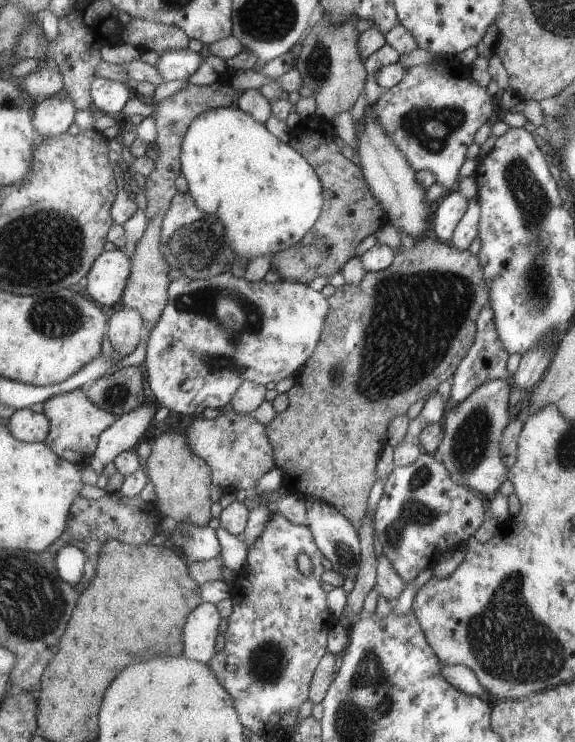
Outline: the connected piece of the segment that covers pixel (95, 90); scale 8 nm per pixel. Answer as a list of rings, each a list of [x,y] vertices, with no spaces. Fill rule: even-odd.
[[[94,77],[90,82],[90,102],[106,115],[120,111],[131,96],[132,90],[127,90],[123,83],[103,77]]]

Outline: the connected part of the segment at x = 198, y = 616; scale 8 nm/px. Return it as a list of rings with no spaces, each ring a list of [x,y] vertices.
[[[202,602],[188,615],[181,631],[184,640],[182,655],[185,658],[200,663],[208,662],[214,655],[213,645],[219,619],[215,603]]]

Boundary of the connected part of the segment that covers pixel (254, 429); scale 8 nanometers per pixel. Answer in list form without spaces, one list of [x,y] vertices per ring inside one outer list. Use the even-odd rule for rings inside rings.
[[[225,407],[213,419],[197,418],[185,428],[192,451],[212,468],[213,482],[221,482],[223,492],[245,490],[251,494],[256,482],[275,466],[275,452],[267,428],[250,413],[241,415]]]

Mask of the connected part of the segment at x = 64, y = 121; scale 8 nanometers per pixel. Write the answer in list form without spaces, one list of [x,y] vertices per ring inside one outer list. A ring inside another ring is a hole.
[[[55,96],[39,99],[33,115],[33,128],[41,138],[65,133],[74,122],[75,108],[67,98],[59,100]]]

